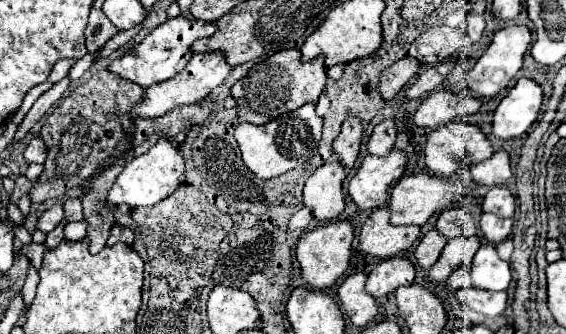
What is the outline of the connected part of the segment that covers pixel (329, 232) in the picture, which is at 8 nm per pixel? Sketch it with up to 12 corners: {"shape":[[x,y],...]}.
{"shape":[[348,221],[326,223],[298,241],[310,289],[324,291],[346,273]]}

